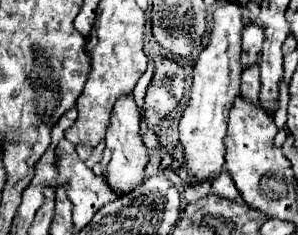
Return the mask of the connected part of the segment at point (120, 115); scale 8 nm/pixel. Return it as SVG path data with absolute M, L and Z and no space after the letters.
M133 96L129 98L119 98L117 106L113 108L111 114L111 124L107 130L107 138L105 138L107 148L113 150L111 162L107 164L103 176L107 186L117 194L117 196L125 196L129 192L133 192L141 182L143 182L143 174L145 174L145 166L147 166L147 148L141 142L141 134L139 134L139 112L135 106Z

